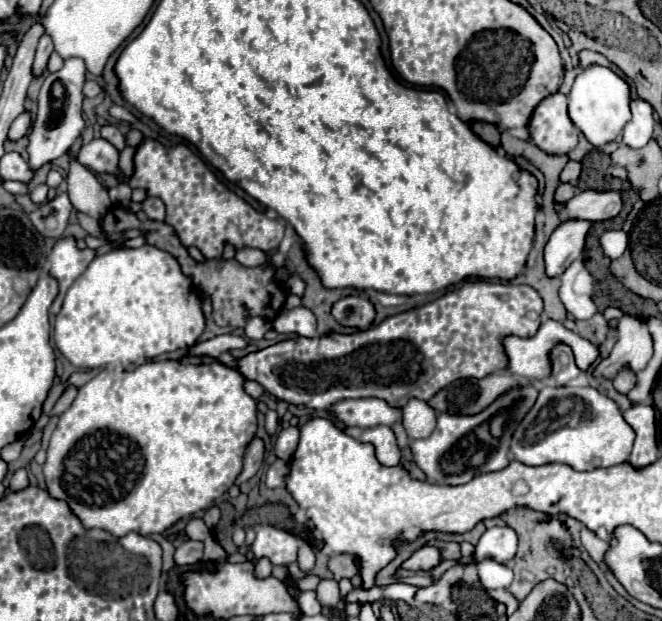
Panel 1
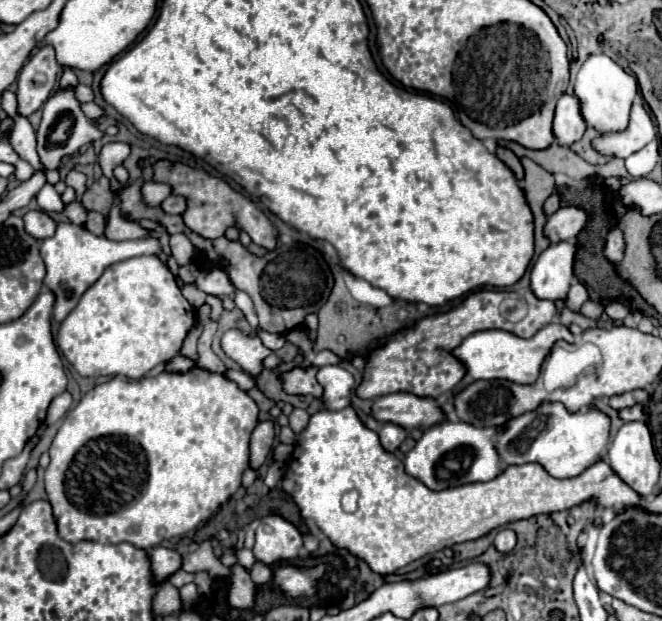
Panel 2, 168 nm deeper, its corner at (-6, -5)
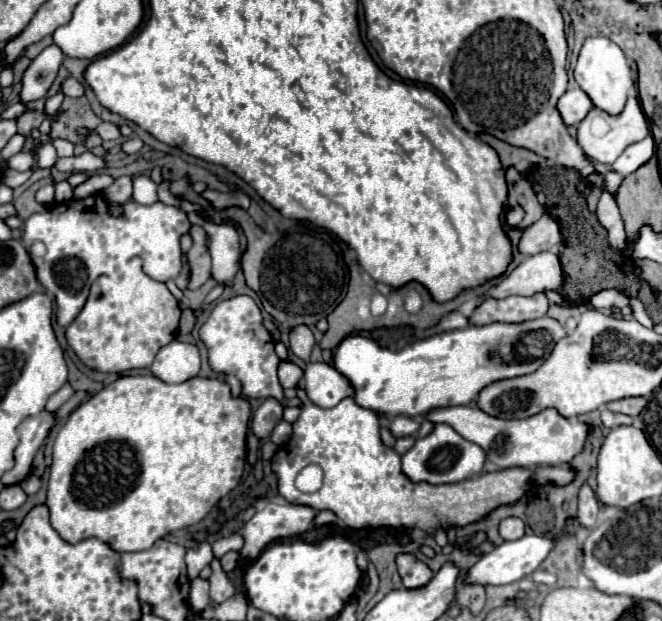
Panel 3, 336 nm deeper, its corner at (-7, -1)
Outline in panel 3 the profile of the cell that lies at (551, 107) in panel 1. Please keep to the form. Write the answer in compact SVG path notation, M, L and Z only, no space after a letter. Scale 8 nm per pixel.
M581 87L567 89L557 103L557 109L559 109L565 125L577 125L587 115L587 109L591 109L591 107L593 107L593 103Z

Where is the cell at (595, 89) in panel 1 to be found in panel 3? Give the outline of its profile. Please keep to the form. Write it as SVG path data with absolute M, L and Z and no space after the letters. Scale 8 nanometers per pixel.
M601 35L585 39L585 43L579 51L577 65L575 65L575 81L591 97L593 105L607 113L621 113L623 105L627 101L627 91L629 91L629 87L633 87L631 69L629 69L629 63L627 63L621 47Z

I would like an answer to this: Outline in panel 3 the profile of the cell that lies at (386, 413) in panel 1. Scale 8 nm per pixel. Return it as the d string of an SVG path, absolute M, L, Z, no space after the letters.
M463 405L451 409L435 409L435 413L429 413L427 419L433 423L447 423L461 437L477 443L485 451L487 461L493 463L497 469L509 469L509 467L531 469L539 465L565 465L583 449L585 437L589 433L589 425L577 419L559 417L555 409L545 409L543 413L537 413L535 417L527 419L499 419L487 415L475 405L469 407Z

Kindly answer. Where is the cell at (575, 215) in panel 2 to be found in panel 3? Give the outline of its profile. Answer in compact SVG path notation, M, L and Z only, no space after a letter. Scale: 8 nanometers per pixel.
M545 213L539 221L535 221L529 229L523 231L517 249L525 257L537 255L541 251L559 253L561 243L563 243L563 237L561 237L559 225L555 225L555 219Z

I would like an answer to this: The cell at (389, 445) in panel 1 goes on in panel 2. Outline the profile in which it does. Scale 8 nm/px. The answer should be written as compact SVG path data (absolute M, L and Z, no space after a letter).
M392 423L382 425L382 429L380 429L378 435L380 435L382 447L384 447L388 453L394 453L394 451L400 447L400 443L406 439L406 431L404 431L402 427L398 427L398 425L392 425Z

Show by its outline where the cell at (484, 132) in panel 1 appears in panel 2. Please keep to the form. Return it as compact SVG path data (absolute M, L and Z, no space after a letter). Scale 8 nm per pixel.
M496 147L496 155L498 155L498 157L500 157L500 159L514 171L514 175L516 175L518 179L524 177L524 169L522 169L518 157L516 157L510 149L506 149L506 147Z

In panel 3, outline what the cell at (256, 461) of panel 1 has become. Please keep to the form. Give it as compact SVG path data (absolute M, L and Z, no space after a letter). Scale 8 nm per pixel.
M269 397L269 399L265 399L265 401L261 403L261 407L255 411L251 431L253 431L259 439L263 439L263 437L267 437L267 435L273 431L273 427L275 427L281 419L283 419L283 405L281 405L281 401Z

